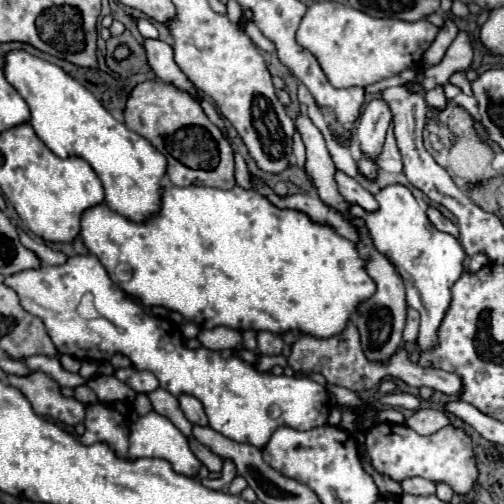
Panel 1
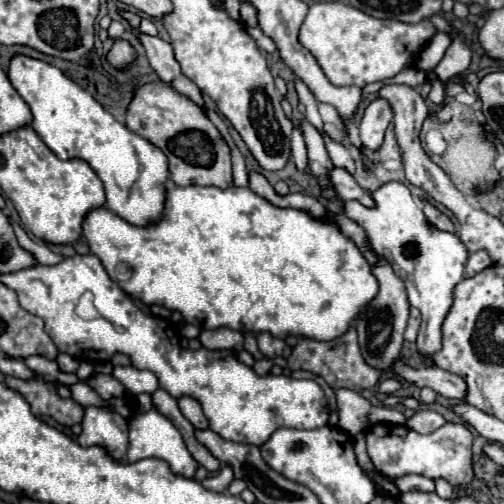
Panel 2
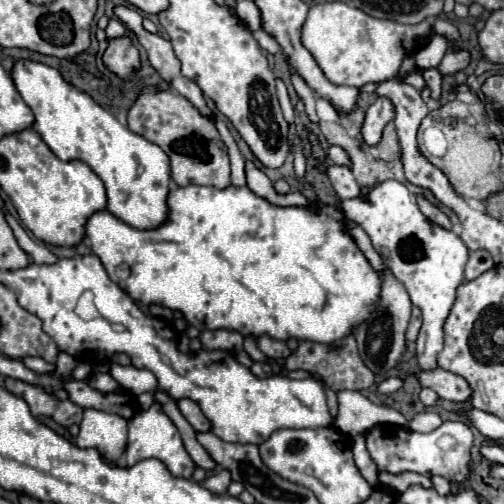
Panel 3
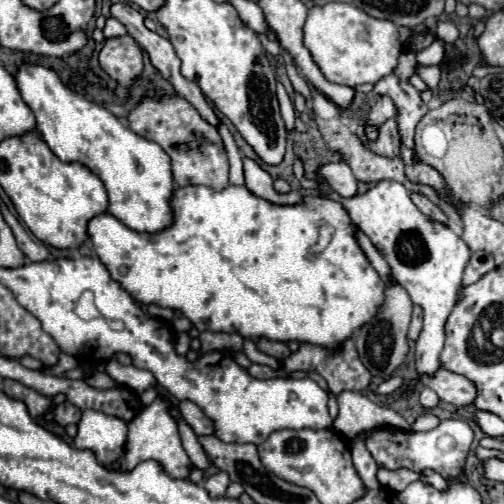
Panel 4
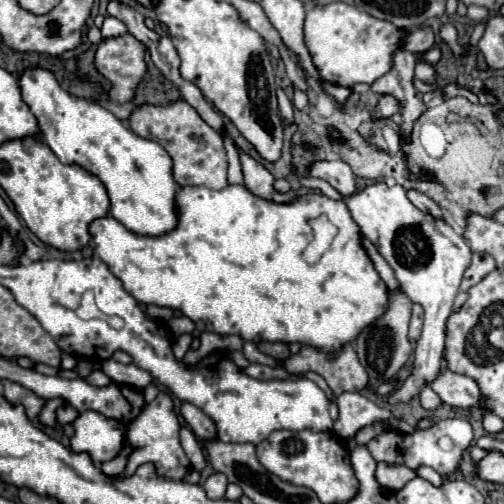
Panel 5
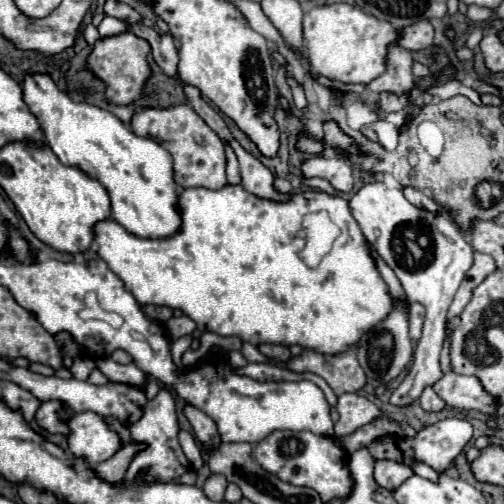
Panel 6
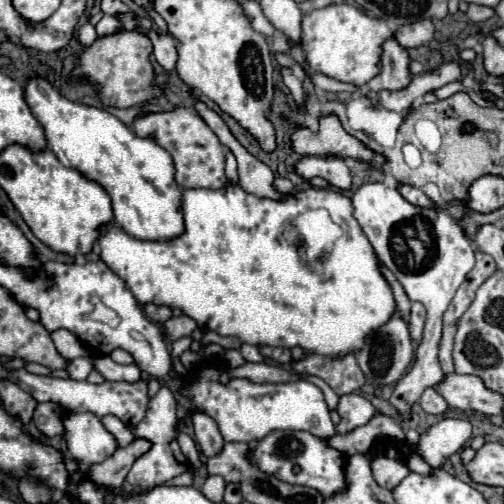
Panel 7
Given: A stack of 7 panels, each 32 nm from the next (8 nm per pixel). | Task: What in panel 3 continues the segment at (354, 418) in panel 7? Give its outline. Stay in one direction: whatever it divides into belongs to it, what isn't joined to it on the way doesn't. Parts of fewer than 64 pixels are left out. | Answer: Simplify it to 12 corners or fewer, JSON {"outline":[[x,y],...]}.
{"outline":[[356,390],[338,394],[336,430],[348,438],[380,424],[408,428],[390,406]]}

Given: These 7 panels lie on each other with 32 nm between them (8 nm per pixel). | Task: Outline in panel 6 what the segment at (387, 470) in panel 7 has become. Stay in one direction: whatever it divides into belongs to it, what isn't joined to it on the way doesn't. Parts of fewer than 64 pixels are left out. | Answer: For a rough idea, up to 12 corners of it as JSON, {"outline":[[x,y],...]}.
{"outline":[[376,460],[374,478],[396,490],[412,468],[394,460]]}

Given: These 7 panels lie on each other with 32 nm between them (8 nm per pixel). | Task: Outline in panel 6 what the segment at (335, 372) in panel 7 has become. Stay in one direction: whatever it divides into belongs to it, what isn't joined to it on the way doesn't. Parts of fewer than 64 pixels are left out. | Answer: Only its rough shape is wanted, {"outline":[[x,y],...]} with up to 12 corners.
{"outline":[[304,350],[294,372],[322,376],[336,396],[366,384],[354,350],[324,356]]}

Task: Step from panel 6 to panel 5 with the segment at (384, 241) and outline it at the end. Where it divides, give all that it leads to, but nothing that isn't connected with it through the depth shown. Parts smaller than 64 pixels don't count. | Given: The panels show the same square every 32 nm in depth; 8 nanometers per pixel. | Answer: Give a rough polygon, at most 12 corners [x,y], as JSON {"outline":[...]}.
{"outline":[[384,182],[348,210],[424,308],[410,402],[440,374],[446,320],[472,260],[446,220]]}

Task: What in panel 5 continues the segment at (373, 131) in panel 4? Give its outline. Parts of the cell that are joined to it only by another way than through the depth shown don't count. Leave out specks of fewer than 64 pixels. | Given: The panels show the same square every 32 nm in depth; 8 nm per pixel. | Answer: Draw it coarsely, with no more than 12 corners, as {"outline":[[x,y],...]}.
{"outline":[[382,94],[374,110],[376,118],[400,112],[400,102]]}

